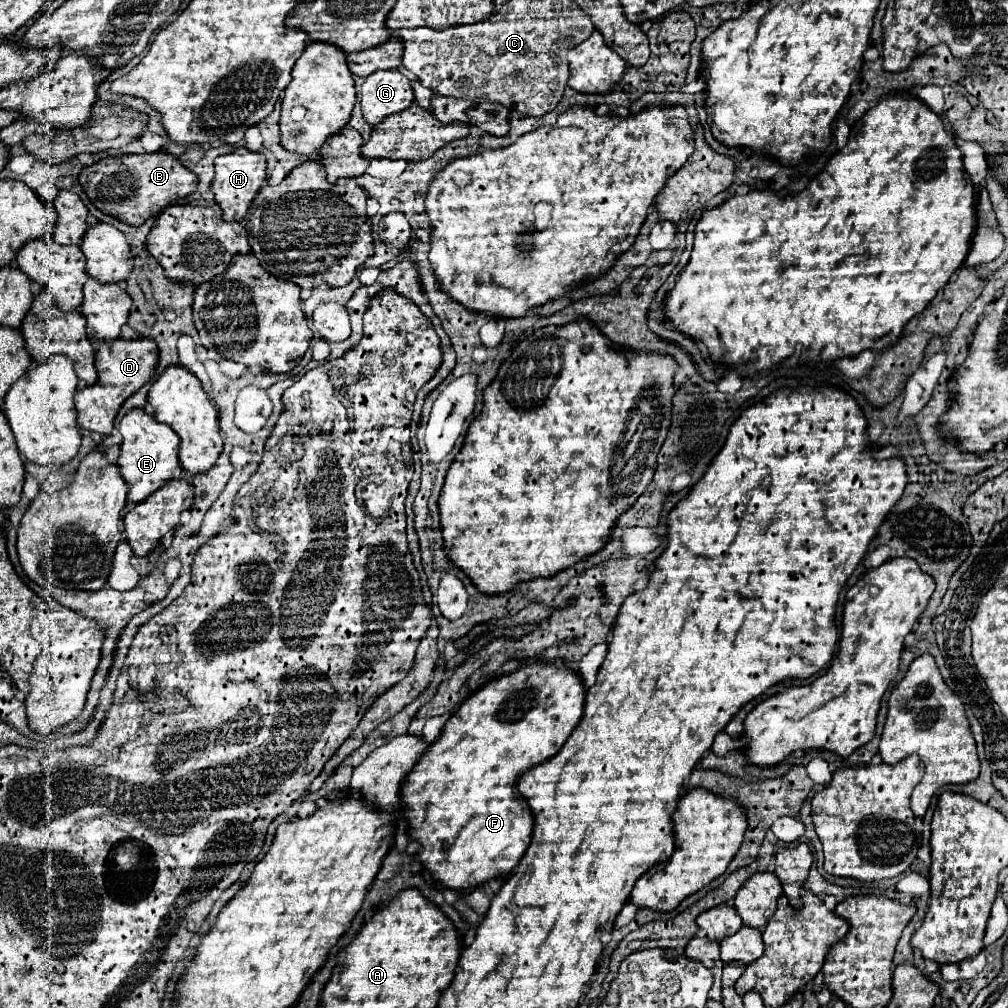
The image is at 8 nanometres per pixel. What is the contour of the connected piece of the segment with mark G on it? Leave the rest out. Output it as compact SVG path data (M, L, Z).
M379 70L365 78L361 90L363 116L371 126L377 126L387 116L403 112L413 104L411 82L397 70Z

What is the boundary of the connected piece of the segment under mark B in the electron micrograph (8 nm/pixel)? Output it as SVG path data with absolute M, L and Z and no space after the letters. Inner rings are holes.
M165 152L129 154L113 158L109 156L93 166L83 168L79 174L79 182L95 208L131 226L141 226L147 218L157 216L175 200L185 198L197 188L197 176L187 170L179 162L179 158L173 158Z

